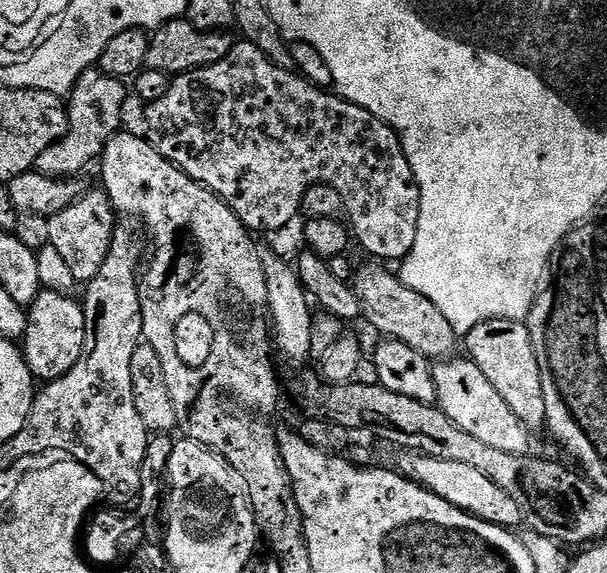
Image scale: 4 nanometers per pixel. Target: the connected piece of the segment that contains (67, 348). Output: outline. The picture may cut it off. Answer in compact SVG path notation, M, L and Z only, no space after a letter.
M40 291L38 298L26 309L27 332L21 337L21 351L27 357L27 365L36 381L56 380L81 358L85 346L85 314L82 303L66 292Z

